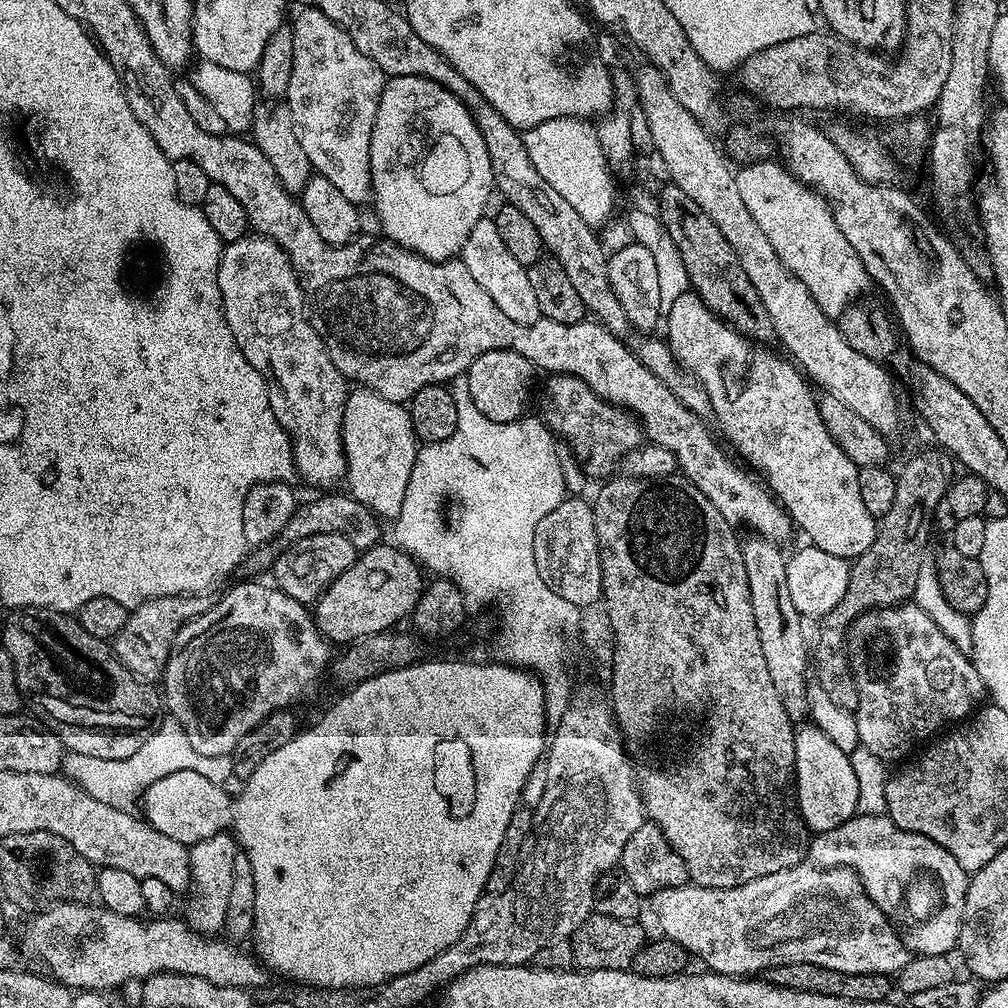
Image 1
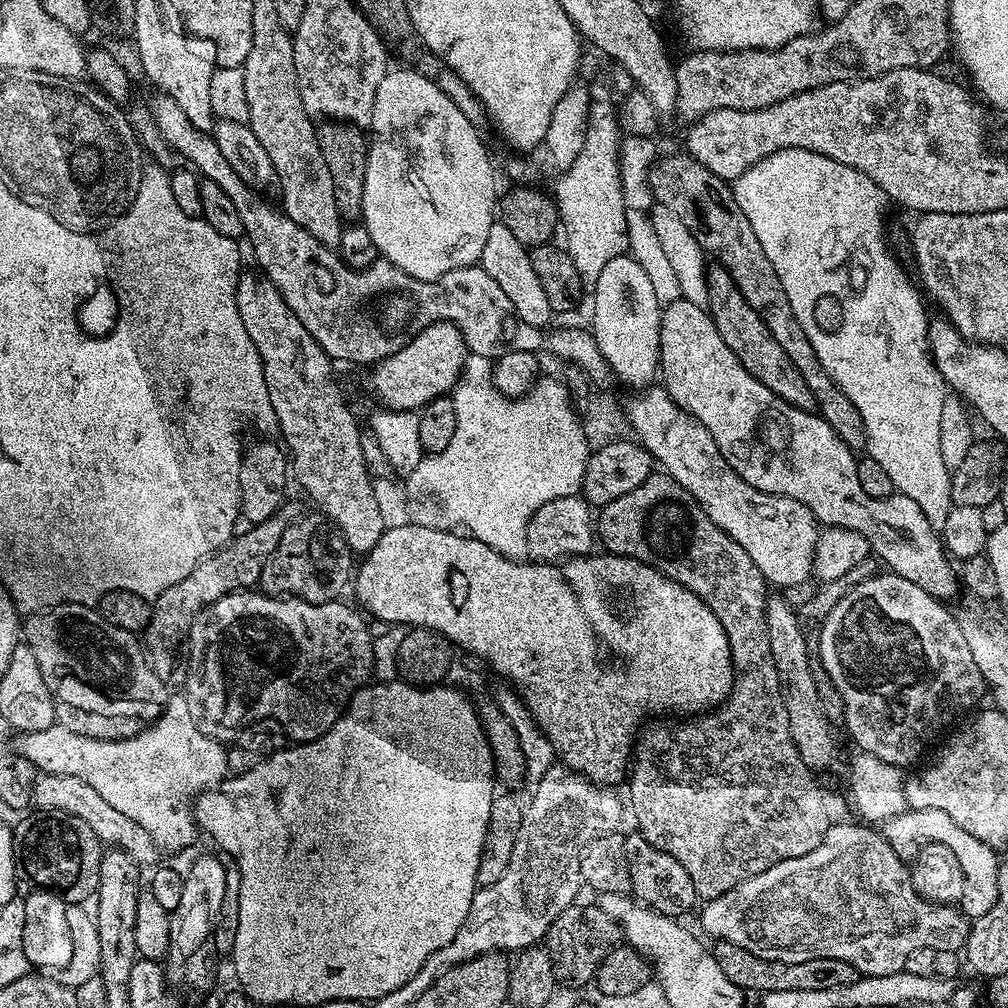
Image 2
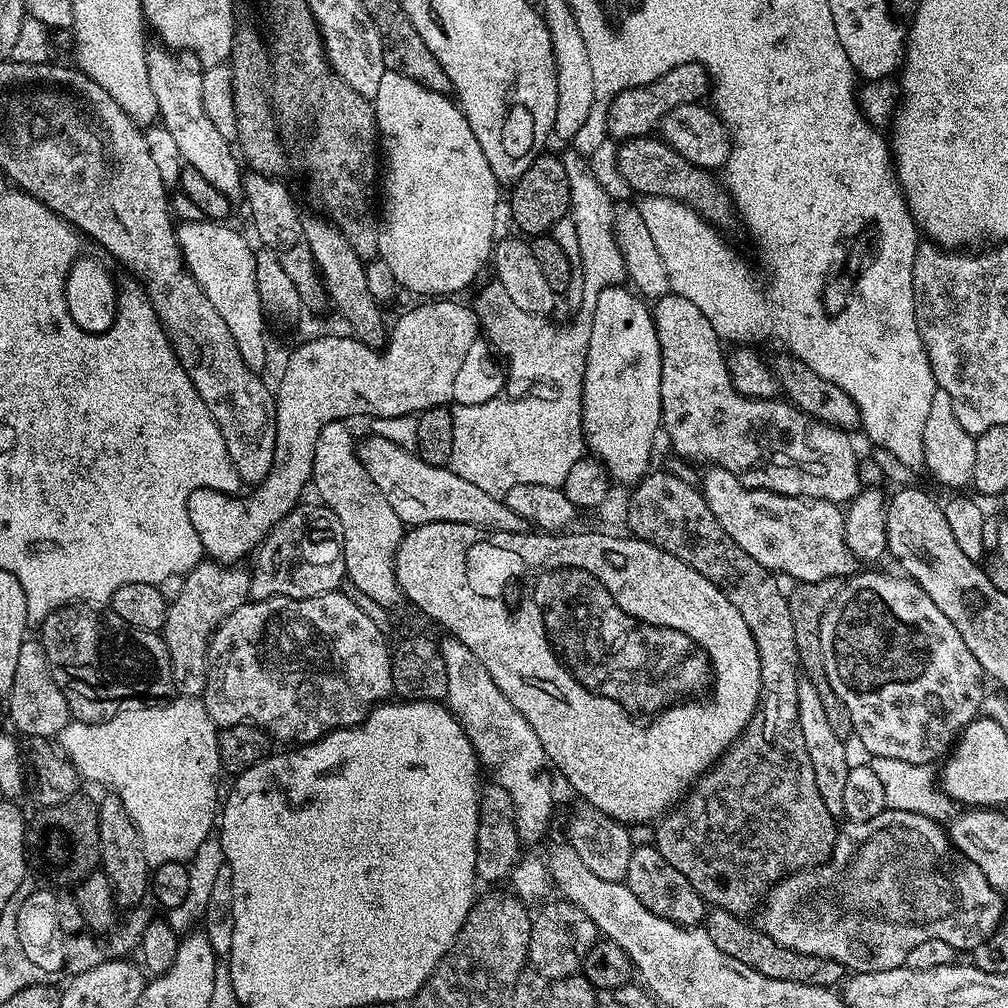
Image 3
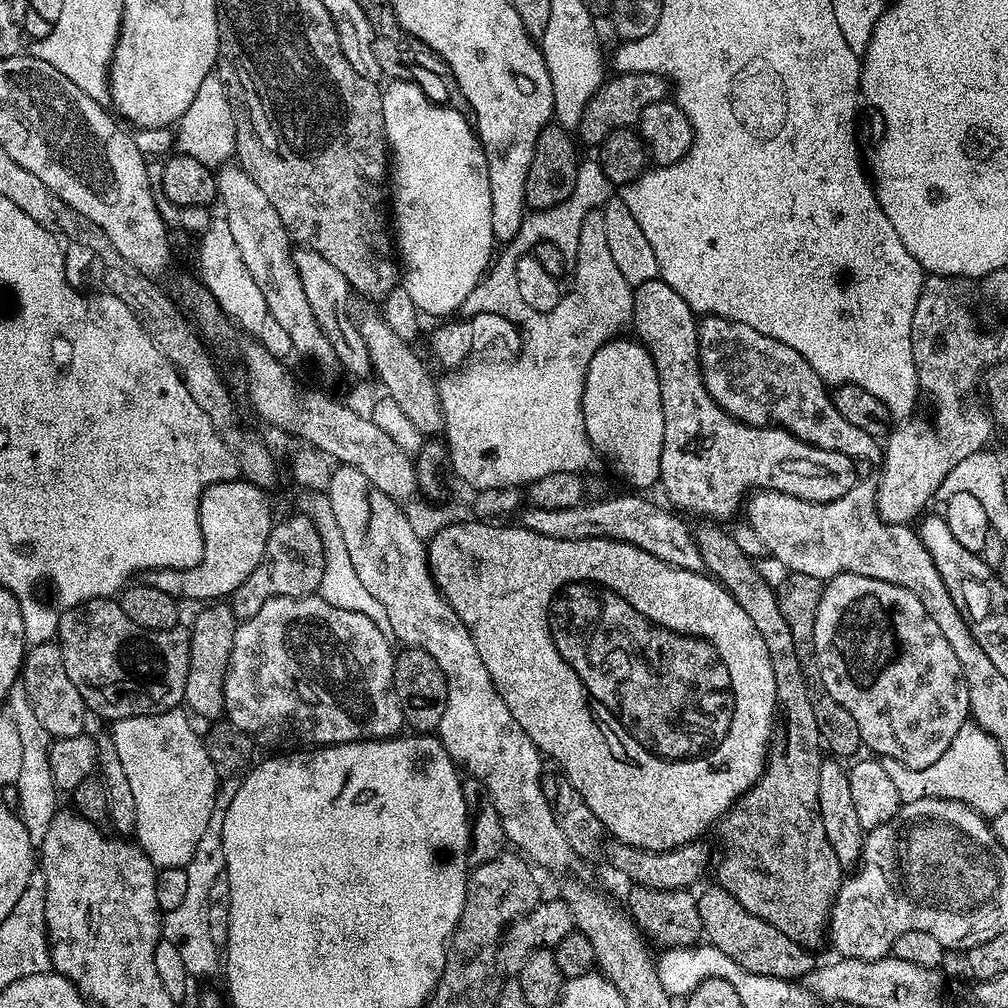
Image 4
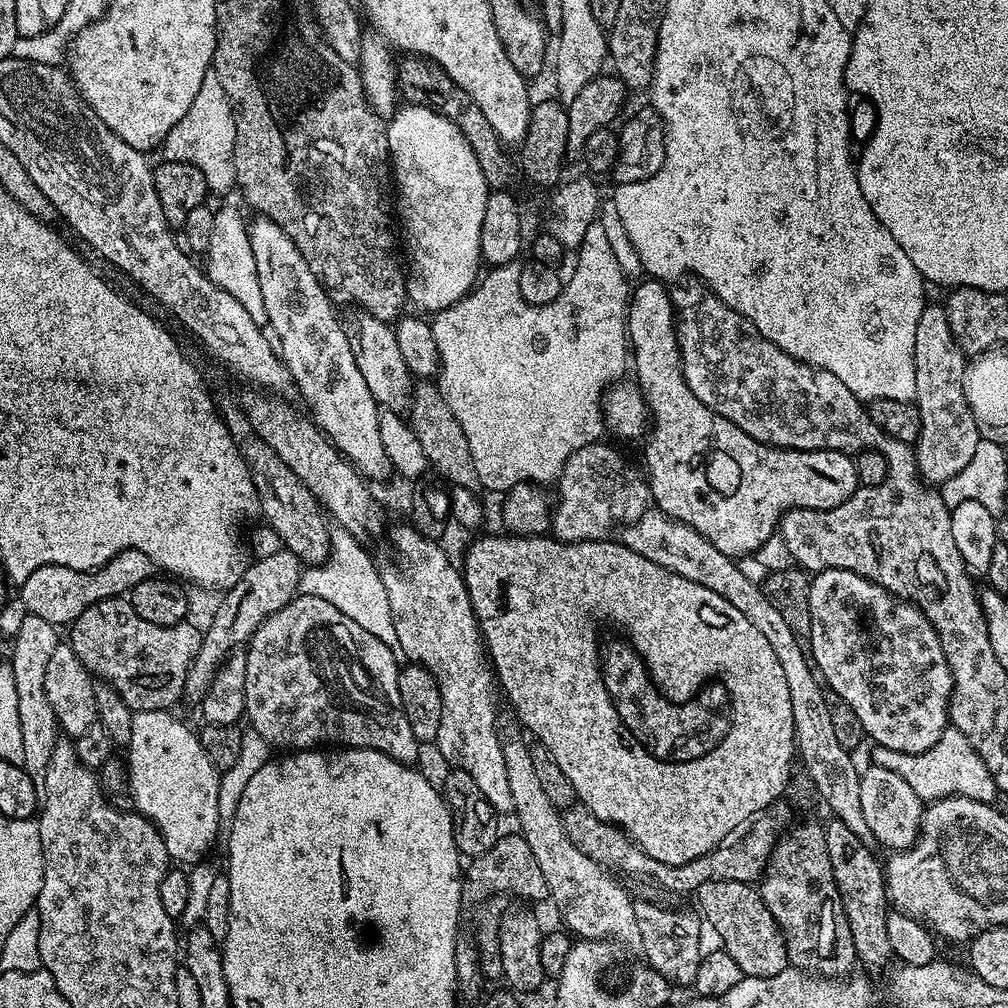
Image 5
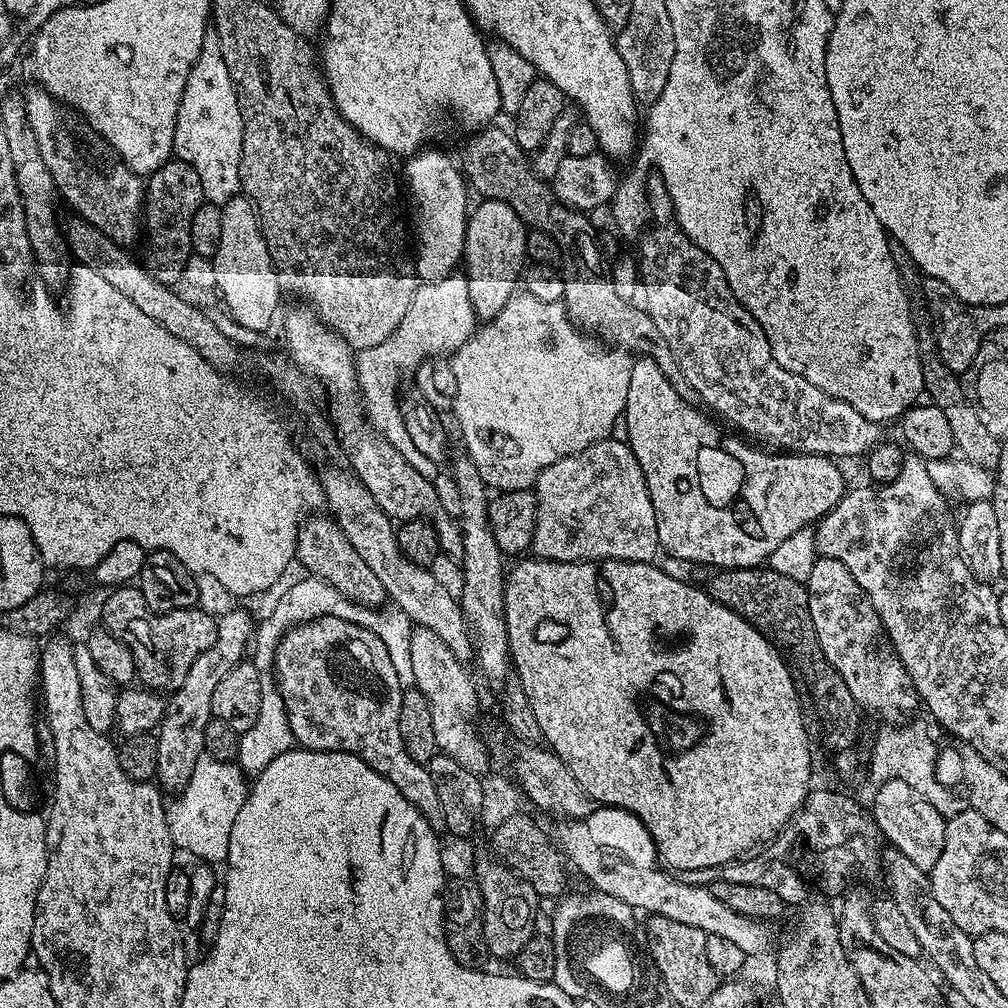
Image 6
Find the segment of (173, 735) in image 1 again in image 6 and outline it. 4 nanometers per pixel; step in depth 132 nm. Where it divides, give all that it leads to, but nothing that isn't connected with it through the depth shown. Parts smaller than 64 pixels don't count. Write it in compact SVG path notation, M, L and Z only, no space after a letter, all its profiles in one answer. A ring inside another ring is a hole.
M207 754L201 755L183 785L184 793L180 801L167 809L173 845L179 851L181 848L197 856L197 861L212 866L223 865L230 850L230 826L234 826L234 818L238 818L238 810L242 810L242 802L246 802L249 787L246 774L239 764L230 760L215 760Z

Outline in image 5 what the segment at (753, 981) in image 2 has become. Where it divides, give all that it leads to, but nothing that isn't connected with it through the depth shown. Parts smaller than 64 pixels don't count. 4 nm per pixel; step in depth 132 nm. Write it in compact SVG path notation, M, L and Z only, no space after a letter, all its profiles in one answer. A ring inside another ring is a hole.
M721 880L705 882L703 886L698 886L694 900L703 923L716 931L717 938L724 943L721 944L723 951L738 962L744 976L770 978L774 974L782 974L782 970L789 967L784 932L774 914L766 910L766 902L762 902L759 891L753 885Z

